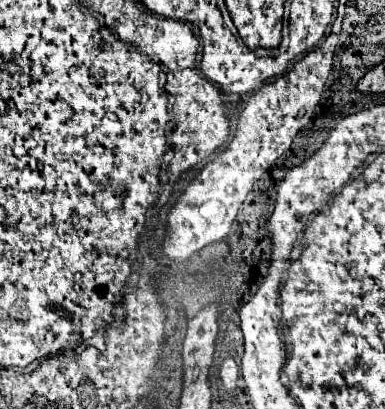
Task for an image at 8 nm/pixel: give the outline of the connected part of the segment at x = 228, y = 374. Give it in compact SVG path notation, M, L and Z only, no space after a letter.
M231 357L223 361L223 365L219 367L219 375L221 375L221 383L225 385L227 391L235 391L235 389L237 389L239 367L237 367L237 363L235 363Z

